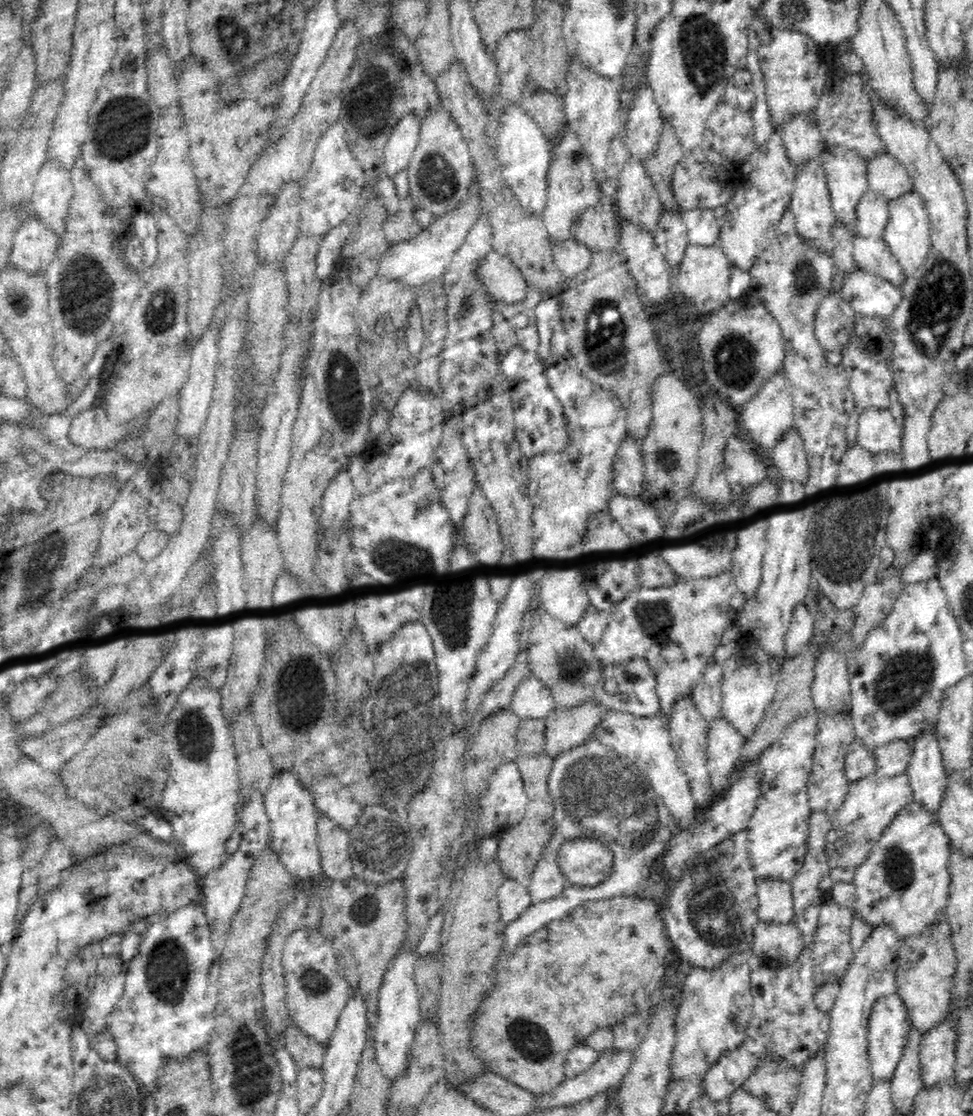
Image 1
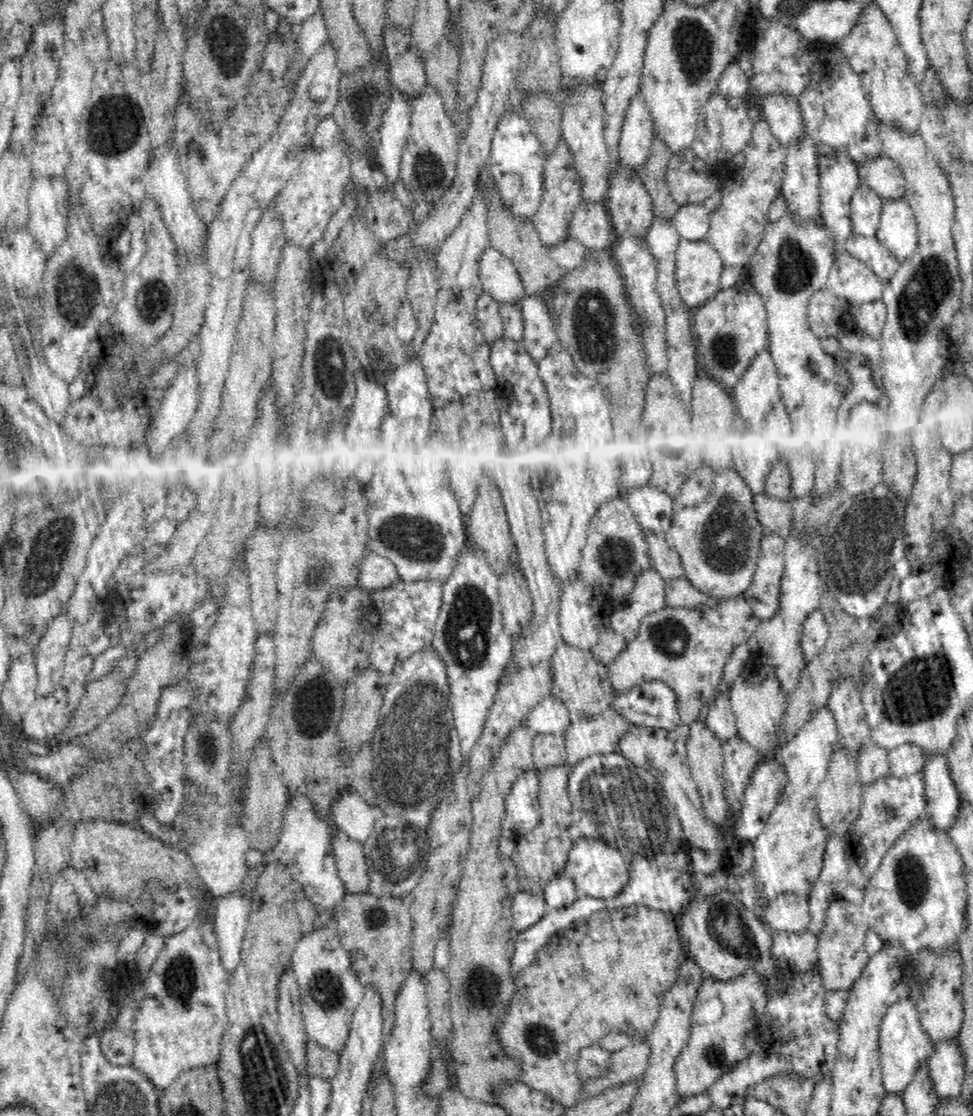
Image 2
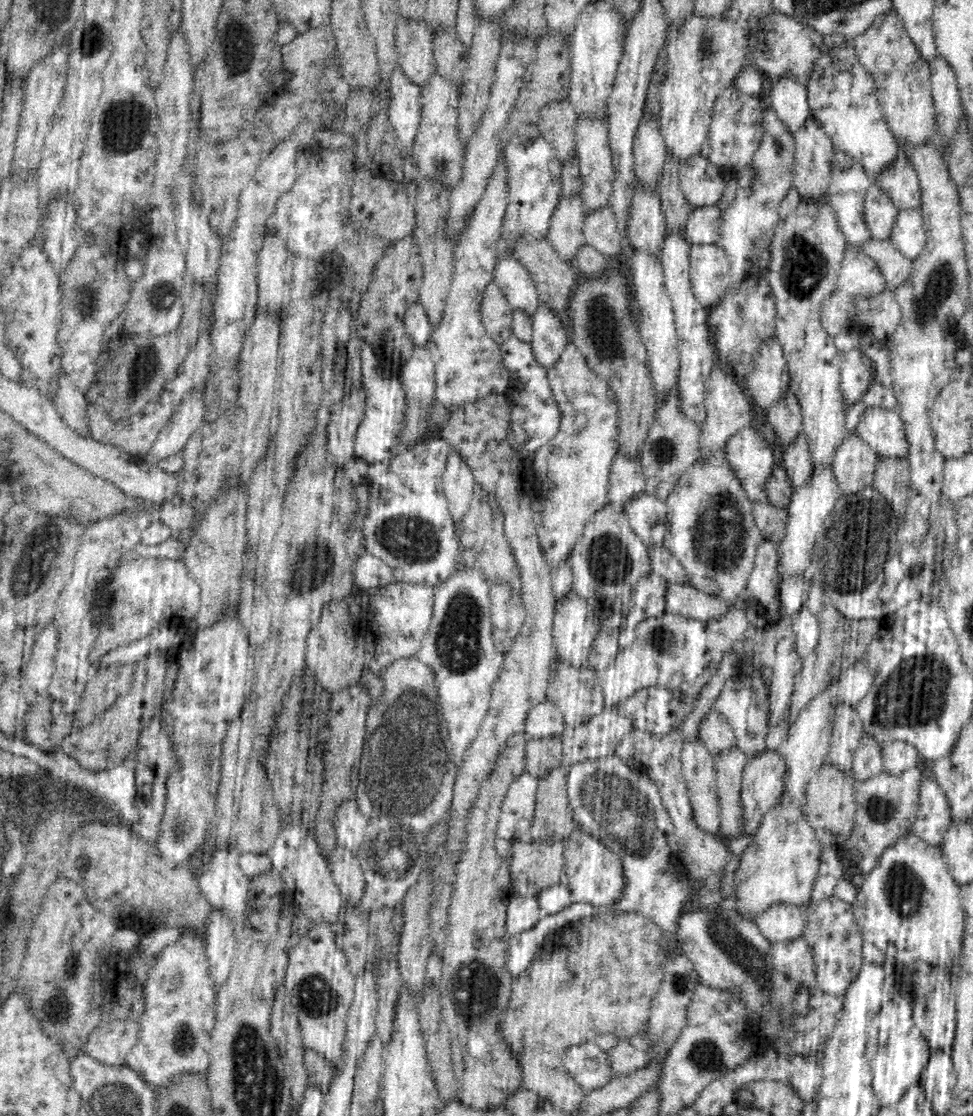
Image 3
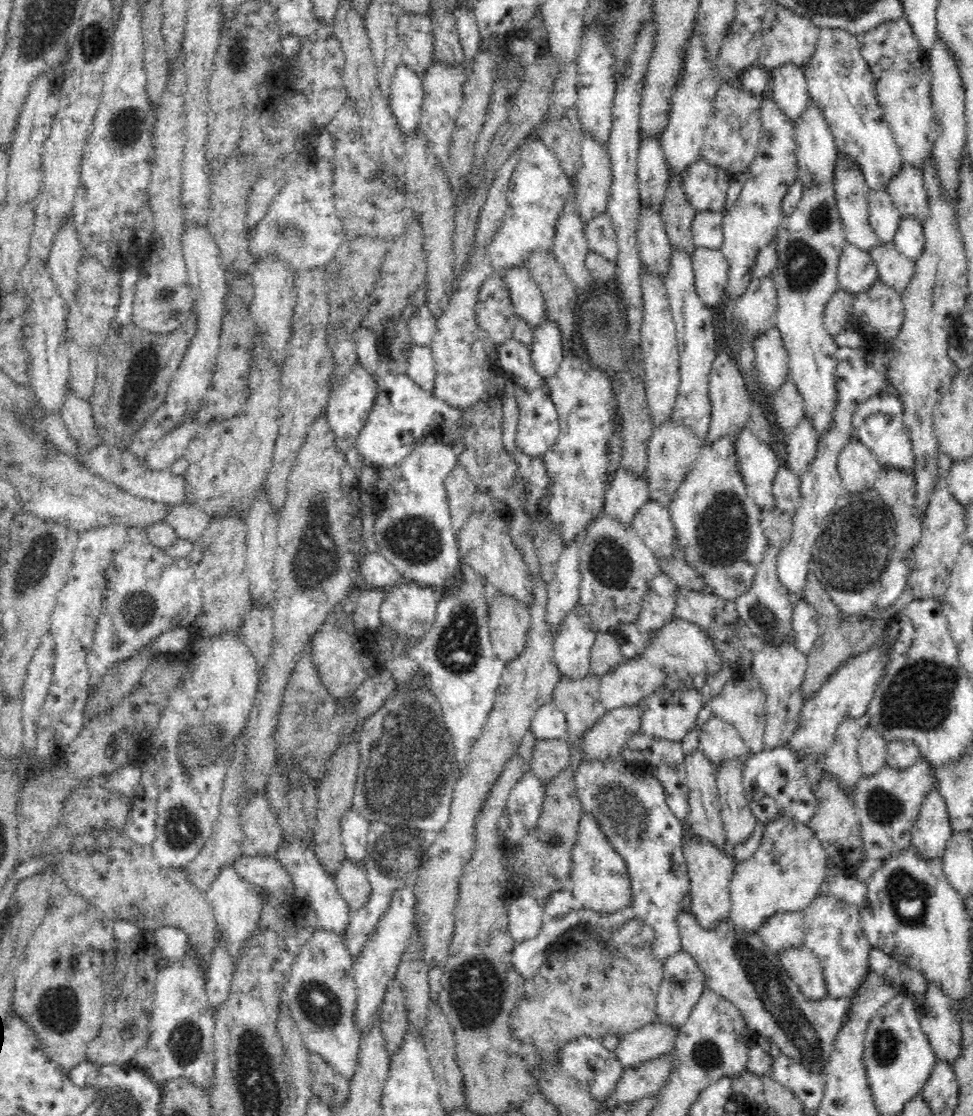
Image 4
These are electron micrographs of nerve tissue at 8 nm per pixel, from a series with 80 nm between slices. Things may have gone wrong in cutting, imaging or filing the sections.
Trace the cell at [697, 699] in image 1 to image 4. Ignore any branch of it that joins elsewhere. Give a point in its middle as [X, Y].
[719, 741]

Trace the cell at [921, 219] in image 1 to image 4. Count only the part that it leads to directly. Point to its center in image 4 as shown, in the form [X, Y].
[910, 241]

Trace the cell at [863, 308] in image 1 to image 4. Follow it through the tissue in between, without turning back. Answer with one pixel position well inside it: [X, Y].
[858, 273]

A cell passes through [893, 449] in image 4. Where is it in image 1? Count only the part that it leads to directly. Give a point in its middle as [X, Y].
[879, 432]

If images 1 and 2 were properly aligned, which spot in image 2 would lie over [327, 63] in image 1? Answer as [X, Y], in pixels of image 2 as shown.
[317, 61]

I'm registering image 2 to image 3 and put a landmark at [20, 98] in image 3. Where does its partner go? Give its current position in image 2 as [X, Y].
[11, 99]

